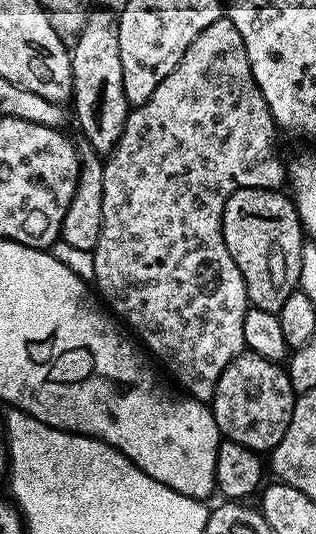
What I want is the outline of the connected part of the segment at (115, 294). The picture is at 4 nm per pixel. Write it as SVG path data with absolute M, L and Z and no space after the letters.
M225 17L214 21L214 25L210 25L209 28L202 29L202 33L190 45L190 49L186 49L182 61L178 61L174 73L170 73L170 77L166 77L166 81L162 81L162 85L158 85L158 89L154 89L154 93L150 93L150 97L141 107L132 107L129 110L128 120L122 129L122 137L118 141L118 145L104 159L102 233L98 237L96 250L92 252L95 290L98 292L99 298L129 328L133 327L131 330L138 336L139 342L157 360L160 358L164 362L165 368L163 367L163 370L165 372L167 372L166 370L172 371L173 377L171 376L171 378L194 399L211 400L212 394L216 392L216 382L222 377L222 373L230 365L230 361L234 361L245 350L242 321L250 309L248 290L238 265L234 265L234 257L230 257L230 249L226 249L222 217L226 201L238 189L246 189L247 187L280 189L285 186L286 163L280 160L278 152L272 151L272 142L275 141L276 134L278 134L277 125L272 120L270 109L254 81L248 59L244 55L244 46L240 44L238 29L234 29L232 22Z

